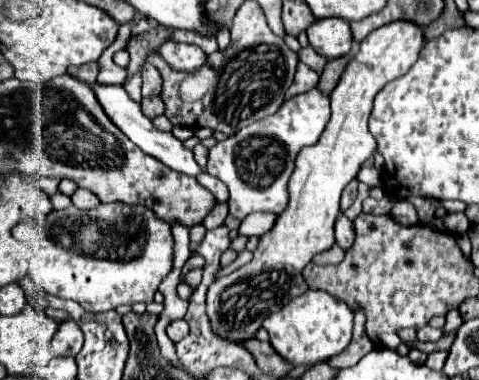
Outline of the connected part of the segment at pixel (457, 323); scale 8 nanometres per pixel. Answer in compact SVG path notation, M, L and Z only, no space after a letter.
M453 309L451 313L447 313L447 323L445 323L445 327L443 327L443 335L449 335L451 331L457 331L459 327L461 327L461 319L459 319L459 311L457 309Z

